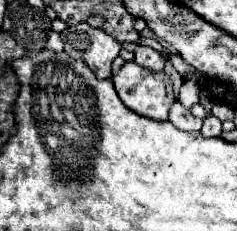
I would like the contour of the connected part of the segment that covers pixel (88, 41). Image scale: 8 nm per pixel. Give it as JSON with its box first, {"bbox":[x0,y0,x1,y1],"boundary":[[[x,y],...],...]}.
{"bbox":[60,23,120,79],"boundary":[[[88,23],[70,25],[60,33],[64,41],[64,53],[74,59],[82,59],[98,79],[108,79],[110,65],[120,53],[120,43],[108,33],[90,27]]]}

